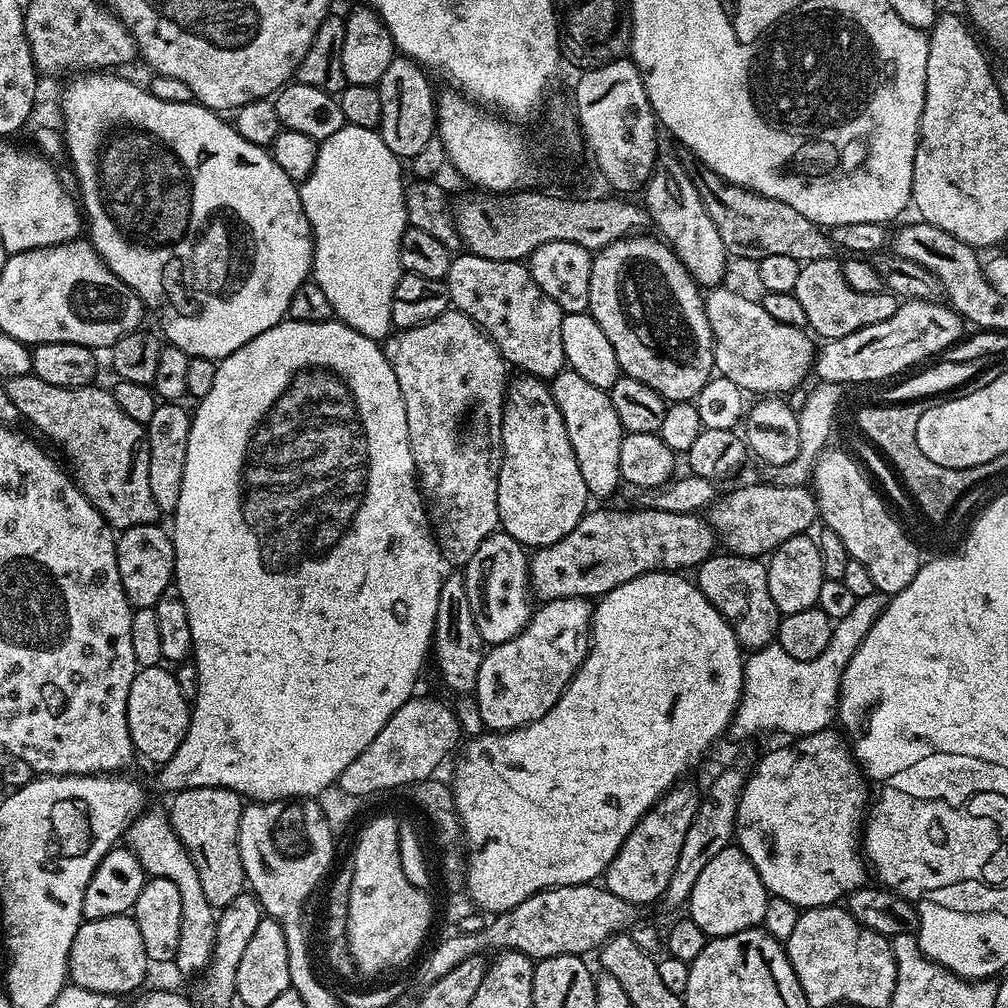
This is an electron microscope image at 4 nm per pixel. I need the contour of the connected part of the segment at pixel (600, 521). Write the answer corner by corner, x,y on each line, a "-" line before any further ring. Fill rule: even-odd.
651,506
637,512
589,511
558,542
537,548
528,562
530,588
541,601
562,598
599,598
614,586
647,572
680,572
695,569
718,548
718,537
703,515
667,512

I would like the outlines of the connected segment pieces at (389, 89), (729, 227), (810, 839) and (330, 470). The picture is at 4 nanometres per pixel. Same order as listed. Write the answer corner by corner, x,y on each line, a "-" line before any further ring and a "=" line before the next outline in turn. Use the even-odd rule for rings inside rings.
397,55
386,66
386,74
382,74
378,89
381,100
381,116
378,131
382,142
390,146
390,150
396,156
407,158
407,156
420,156
428,148
428,143
433,143
438,132
438,121
436,118
437,93
432,93
432,84
428,81
429,73
421,68
415,60
409,60
407,56
=
691,154
681,155
679,162
690,174
706,206
706,214
714,218
714,226
718,226
718,234
722,234
722,242
729,249
736,251
737,248
740,252
749,252
753,258
782,254
799,260
801,264
809,264
811,260
821,260
833,255
831,235
821,225
810,222
806,214
798,214
794,206
786,206
786,202
759,196
749,188
722,179
714,174
714,170
701,166
=
825,730
823,732
815,732
809,736
801,736
795,742
789,744
792,744
789,748
776,748
773,752
766,753
757,762
752,776
750,772
750,775
745,779
744,789
740,795
738,810
736,811
736,834
734,840
746,854
746,858
750,858
754,870
758,870
762,882
768,888
771,895
778,898
786,898
786,902
794,902
796,907
801,910
832,906
837,902
843,901
847,893
865,887
870,880
870,868
862,851
862,825
870,807
870,792
868,796
870,784
860,765
856,762
856,757
849,741
839,731
=
283,319
270,330
258,334
246,346
234,350
234,354
225,356
219,361
214,374
214,386
210,386
210,394
199,397
200,404
191,413
190,442
186,446
186,470
182,474
182,494
178,494
178,506
171,517
172,528
170,535
174,546
176,559
176,575
174,586
186,606
186,618
190,618
190,638
192,639
192,656
198,670
197,694
190,708
186,738
182,738
182,746
174,750
169,760
163,761
160,772
160,784
175,794
187,788
201,788
214,786
228,788
236,792
245,801
259,802
262,800
295,800
297,798
316,798
328,787
339,781
342,770
378,738
378,730
386,726
386,722
399,708
410,699
413,699
416,688
416,679
424,668
424,659
429,659
432,647
432,631
436,625
438,614
438,594
442,590
442,582
446,575
442,567
440,547
436,545
436,537
432,535
432,523
428,521
428,510
424,506
424,498
420,491
416,475
416,463
410,450
410,438
406,426
406,402
402,402
402,390
398,390
398,378
394,378
394,370
386,358
383,347
377,341
358,334
350,326
346,326
338,319
323,320
322,322
298,322
297,320

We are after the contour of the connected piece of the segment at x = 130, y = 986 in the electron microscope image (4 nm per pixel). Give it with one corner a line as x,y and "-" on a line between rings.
131,915
84,920
78,934
74,934
74,942
70,946
68,959
68,978
71,983
82,986
86,990
123,997
124,992
134,991
147,978
148,967
150,967
150,961
146,954
146,946
142,946
142,934
138,931
138,926

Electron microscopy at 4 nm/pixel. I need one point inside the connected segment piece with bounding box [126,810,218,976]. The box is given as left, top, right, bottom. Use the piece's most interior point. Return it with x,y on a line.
151,838

